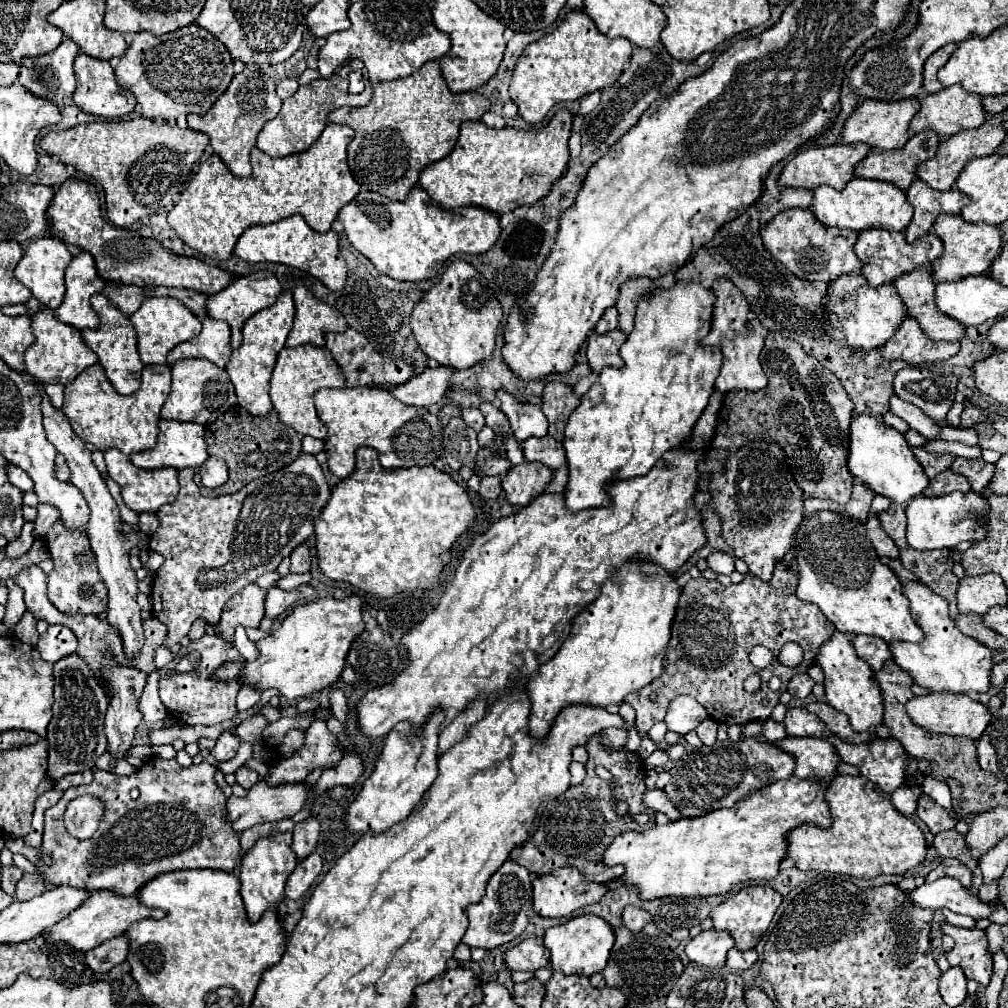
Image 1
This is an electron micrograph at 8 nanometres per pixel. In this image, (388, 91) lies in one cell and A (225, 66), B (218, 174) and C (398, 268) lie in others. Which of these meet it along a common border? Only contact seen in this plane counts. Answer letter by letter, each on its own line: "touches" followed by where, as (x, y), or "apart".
A: apart
B: touches (346, 150)
C: touches (390, 198)

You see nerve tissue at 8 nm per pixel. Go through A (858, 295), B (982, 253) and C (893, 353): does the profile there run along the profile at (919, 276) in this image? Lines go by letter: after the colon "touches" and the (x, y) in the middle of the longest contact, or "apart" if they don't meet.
A: touches (900, 298)
B: touches (931, 275)
C: touches (925, 334)

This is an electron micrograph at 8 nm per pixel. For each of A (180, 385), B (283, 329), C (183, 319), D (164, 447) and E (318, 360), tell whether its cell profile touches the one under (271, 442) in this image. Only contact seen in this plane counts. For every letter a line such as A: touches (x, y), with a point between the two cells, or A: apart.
A: touches (221, 415)
B: touches (254, 414)
C: apart
D: touches (205, 442)
E: touches (287, 424)

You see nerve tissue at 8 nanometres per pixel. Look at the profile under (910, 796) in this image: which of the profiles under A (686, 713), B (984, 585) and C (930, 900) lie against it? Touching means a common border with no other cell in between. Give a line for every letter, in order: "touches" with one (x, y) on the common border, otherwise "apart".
A: apart
B: apart
C: apart

